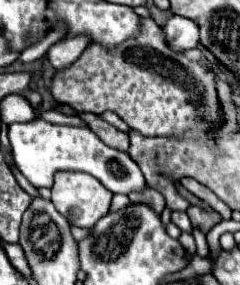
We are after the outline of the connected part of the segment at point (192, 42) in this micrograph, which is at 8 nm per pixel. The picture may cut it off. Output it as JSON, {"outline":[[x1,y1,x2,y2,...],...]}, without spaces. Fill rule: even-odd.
{"outline":[[171,16,165,22,163,32,167,36,167,44,171,46,171,50,189,50,197,48,199,44,199,26,189,18]]}

